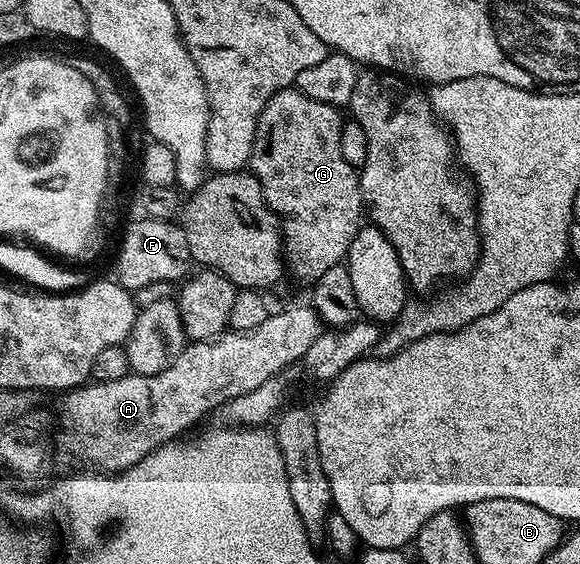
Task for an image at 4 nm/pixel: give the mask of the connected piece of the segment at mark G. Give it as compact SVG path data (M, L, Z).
M291 86L282 88L276 94L272 94L272 98L268 98L268 102L264 106L264 110L258 119L256 126L256 134L252 142L252 154L248 165L249 171L260 182L264 198L268 202L268 206L275 214L278 215L279 221L285 222L281 225L284 237L284 260L294 271L294 276L298 280L307 280L313 282L318 279L320 274L324 274L324 270L328 270L333 264L345 261L346 251L352 242L352 238L358 233L358 229L364 220L364 205L362 202L362 181L360 179L359 169L353 168L344 158L344 154L340 150L340 130L344 123L343 113L339 109L334 108L330 104L324 102L316 102L316 98L308 98L308 94L300 94L297 88Z

